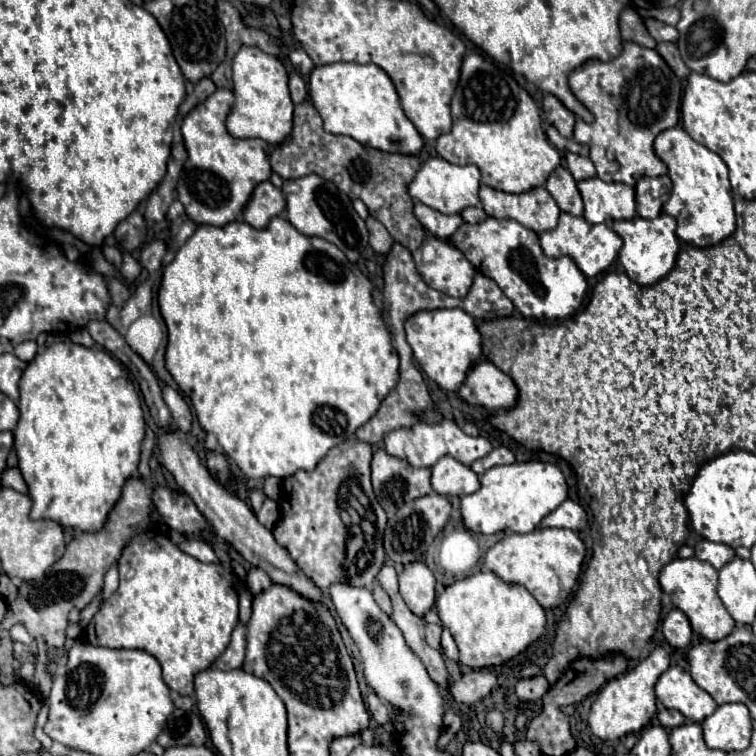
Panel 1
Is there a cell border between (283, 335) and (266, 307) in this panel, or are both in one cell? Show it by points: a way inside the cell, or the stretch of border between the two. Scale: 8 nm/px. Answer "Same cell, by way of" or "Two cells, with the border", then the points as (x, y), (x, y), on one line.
Same cell, by way of (269, 325)

